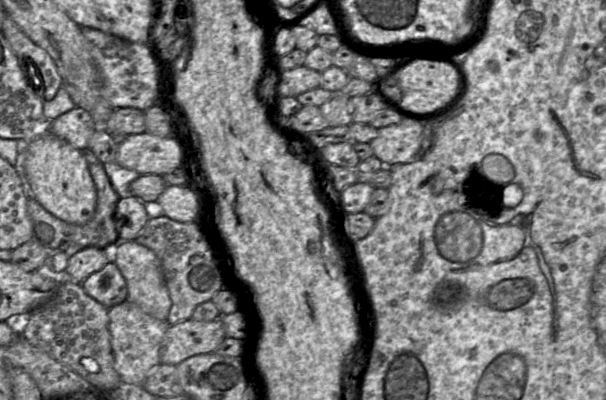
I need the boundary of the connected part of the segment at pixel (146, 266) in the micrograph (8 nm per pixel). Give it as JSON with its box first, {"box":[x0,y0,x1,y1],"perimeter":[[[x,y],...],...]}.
{"box":[116,241,172,320],"perimeter":[[[121,241],[116,248],[117,267],[127,284],[127,300],[159,320],[167,320],[172,301],[166,285],[162,266],[157,255],[136,241]]]}

